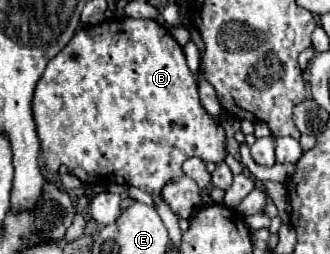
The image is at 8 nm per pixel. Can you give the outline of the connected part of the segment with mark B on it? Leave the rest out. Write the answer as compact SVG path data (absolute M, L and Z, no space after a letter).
M121 17L121 19L107 19L99 25L89 25L89 27L79 27L75 37L61 49L57 57L53 57L47 63L45 73L41 75L35 95L33 95L33 121L37 125L37 135L41 141L41 157L45 163L47 173L57 173L61 165L69 169L71 175L79 177L83 183L97 183L107 187L109 183L123 183L123 185L133 185L139 187L147 193L159 193L167 183L179 181L181 179L181 165L189 157L199 157L205 163L221 161L221 151L215 151L215 121L207 117L199 103L199 93L197 93L197 83L185 63L185 55L181 45L171 37L171 33L159 25L153 19L131 19L131 17Z

